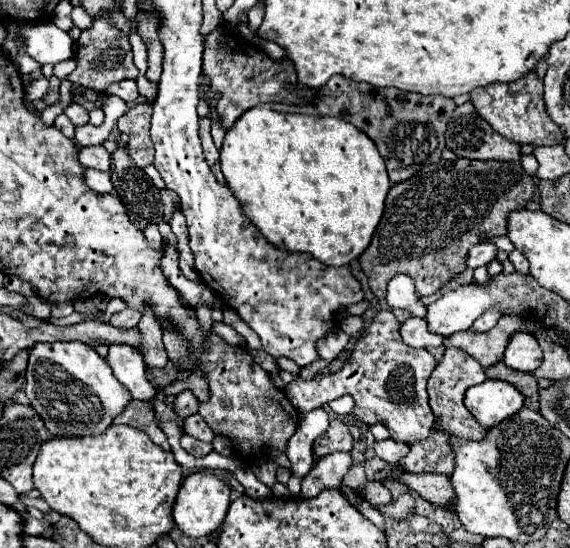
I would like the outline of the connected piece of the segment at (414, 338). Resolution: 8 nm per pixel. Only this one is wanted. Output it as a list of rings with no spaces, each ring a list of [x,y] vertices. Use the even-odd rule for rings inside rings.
[[[409,317],[401,325],[401,337],[403,337],[403,341],[407,345],[411,345],[411,347],[423,347],[423,349],[441,347],[443,341],[445,341],[443,337],[429,333],[425,319],[419,319],[419,317]]]

